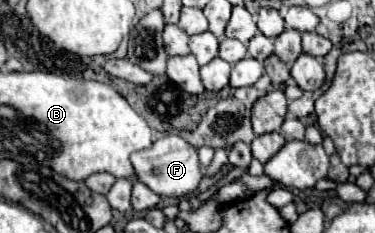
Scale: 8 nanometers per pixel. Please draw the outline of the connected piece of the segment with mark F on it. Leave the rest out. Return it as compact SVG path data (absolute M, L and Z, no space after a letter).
M179 135L161 137L149 149L133 153L131 163L135 167L137 179L141 183L145 183L149 189L153 189L157 195L165 195L165 197L183 197L187 193L195 191L203 177L201 165L197 161L197 149L191 147Z

